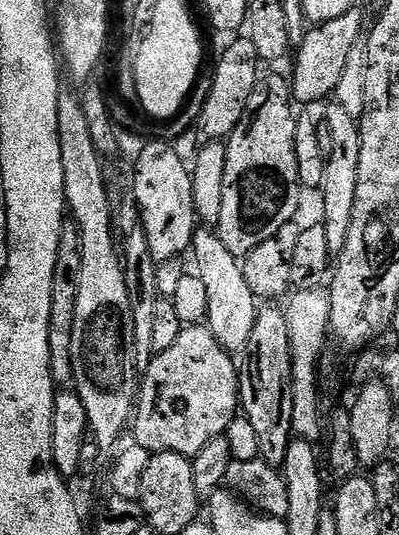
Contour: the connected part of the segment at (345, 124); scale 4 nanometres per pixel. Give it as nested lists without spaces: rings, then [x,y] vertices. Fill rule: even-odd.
[[[330,104],[326,114],[324,110],[324,130],[328,135],[328,157],[324,180],[320,187],[323,218],[321,218],[321,225],[324,228],[324,236],[328,236],[330,253],[334,256],[341,254],[348,240],[348,228],[352,228],[352,204],[356,204],[356,172],[360,169],[359,125],[359,119],[348,116],[348,112],[344,112],[344,108],[336,104]]]

